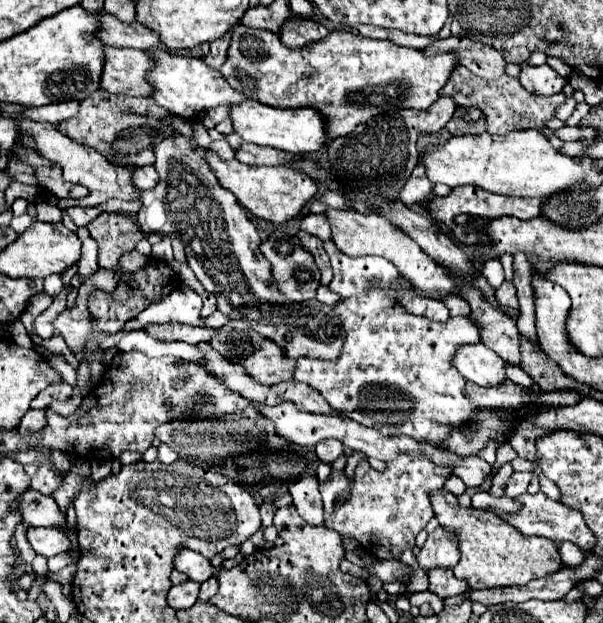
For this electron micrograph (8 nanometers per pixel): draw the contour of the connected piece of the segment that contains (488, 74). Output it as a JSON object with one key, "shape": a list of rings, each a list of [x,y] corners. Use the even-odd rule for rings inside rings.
{"shape":[[[447,37],[433,41],[425,53],[435,55],[443,51],[453,51],[459,55],[459,65],[465,65],[471,73],[483,77],[483,79],[499,79],[505,75],[505,59],[503,55],[483,43],[473,43],[473,39],[461,39],[461,37]]]}

